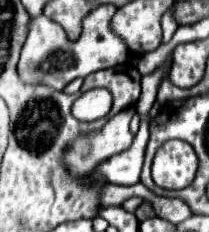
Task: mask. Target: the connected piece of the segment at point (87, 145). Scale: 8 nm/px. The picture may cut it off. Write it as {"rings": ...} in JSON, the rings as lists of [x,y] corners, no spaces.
{"rings":[[[135,107],[126,108],[106,122],[98,132],[78,138],[78,146],[70,146],[64,154],[64,164],[70,172],[88,174],[94,166],[118,152],[124,152],[134,136],[130,134],[130,120],[136,114]]]}

